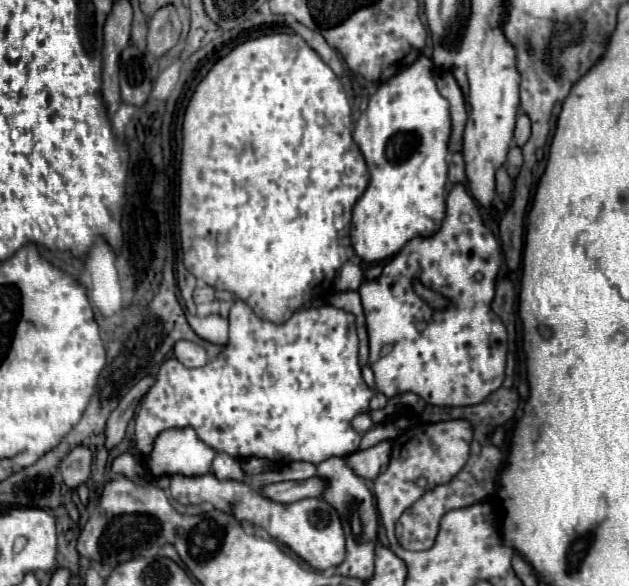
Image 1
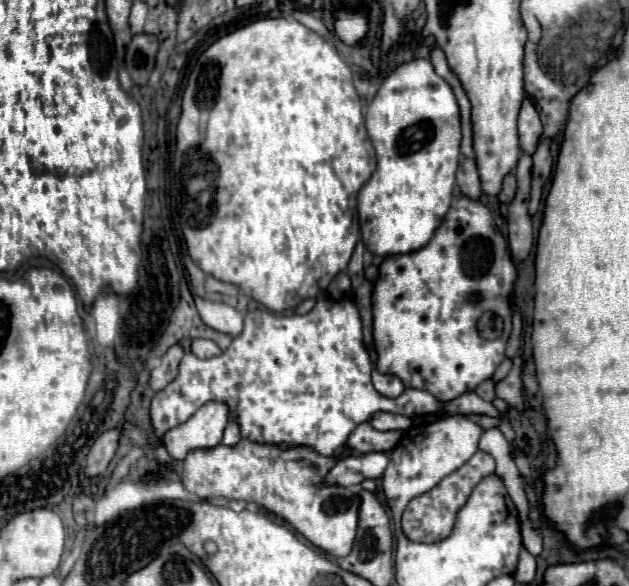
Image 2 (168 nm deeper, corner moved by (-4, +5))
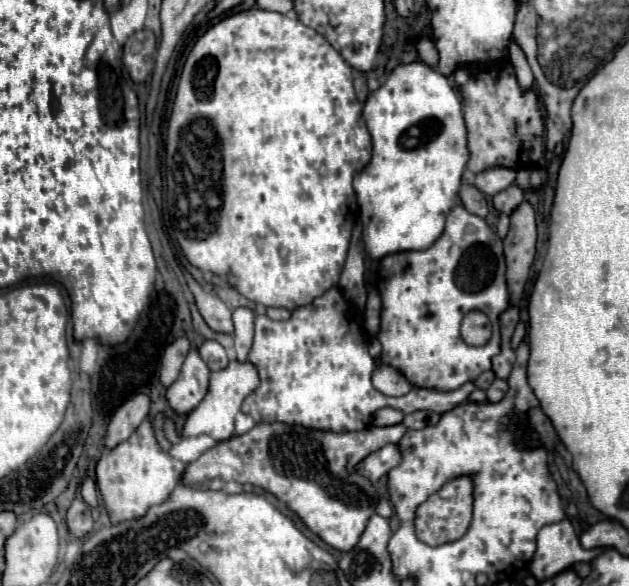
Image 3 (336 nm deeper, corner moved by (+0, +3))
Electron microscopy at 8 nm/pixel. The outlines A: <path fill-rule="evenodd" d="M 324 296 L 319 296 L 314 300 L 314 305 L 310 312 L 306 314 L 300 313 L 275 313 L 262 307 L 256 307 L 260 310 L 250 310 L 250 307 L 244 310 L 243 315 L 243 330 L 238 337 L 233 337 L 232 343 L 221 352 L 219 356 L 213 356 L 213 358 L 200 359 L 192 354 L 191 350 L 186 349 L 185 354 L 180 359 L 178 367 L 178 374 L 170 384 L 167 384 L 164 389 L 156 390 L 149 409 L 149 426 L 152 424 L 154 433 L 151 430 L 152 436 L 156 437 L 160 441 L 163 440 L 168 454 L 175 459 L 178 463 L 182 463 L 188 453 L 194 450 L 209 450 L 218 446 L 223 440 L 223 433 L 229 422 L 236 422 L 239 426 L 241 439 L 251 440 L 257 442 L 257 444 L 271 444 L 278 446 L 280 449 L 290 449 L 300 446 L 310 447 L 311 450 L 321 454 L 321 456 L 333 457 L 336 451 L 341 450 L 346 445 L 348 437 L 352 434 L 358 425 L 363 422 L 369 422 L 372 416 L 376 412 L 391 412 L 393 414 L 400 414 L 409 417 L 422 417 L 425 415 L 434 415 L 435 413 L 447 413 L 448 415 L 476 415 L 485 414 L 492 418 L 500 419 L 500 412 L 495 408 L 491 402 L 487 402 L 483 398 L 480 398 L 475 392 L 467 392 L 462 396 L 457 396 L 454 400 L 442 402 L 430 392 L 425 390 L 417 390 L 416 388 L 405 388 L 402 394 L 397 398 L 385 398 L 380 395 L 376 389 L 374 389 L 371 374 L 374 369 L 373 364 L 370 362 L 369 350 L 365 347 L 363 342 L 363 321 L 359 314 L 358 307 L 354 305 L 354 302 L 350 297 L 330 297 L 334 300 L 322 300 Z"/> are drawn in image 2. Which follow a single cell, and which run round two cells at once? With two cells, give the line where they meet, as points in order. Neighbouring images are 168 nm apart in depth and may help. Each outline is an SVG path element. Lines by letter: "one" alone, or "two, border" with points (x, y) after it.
A: two, border (230, 421), (225, 403), (207, 401), (187, 420), (172, 427), (163, 439)

